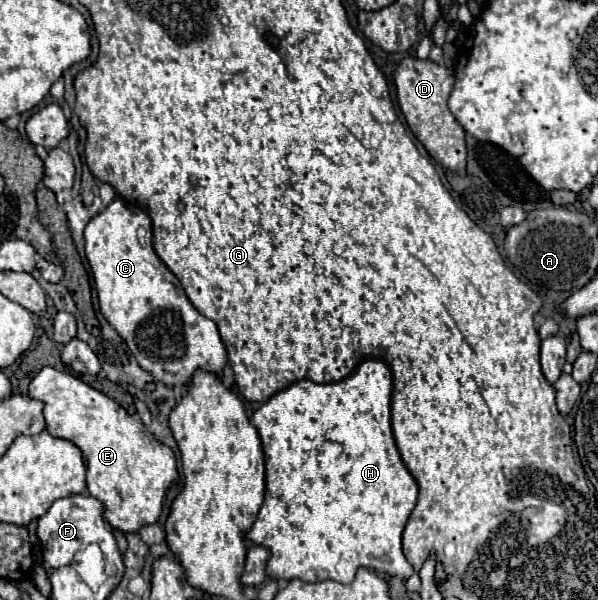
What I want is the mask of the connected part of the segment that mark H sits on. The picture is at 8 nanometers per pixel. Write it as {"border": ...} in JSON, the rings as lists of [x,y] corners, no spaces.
{"border":[[[374,357],[374,359],[364,359],[354,371],[352,375],[348,375],[342,381],[334,381],[334,383],[314,383],[310,379],[302,379],[292,383],[290,387],[282,389],[280,393],[272,395],[250,419],[250,423],[258,429],[260,441],[262,443],[262,451],[266,457],[266,497],[264,503],[258,511],[258,517],[250,529],[250,533],[246,533],[246,537],[262,547],[268,547],[272,557],[268,561],[268,577],[272,579],[302,579],[308,583],[318,583],[318,581],[338,581],[338,583],[352,583],[358,567],[366,567],[366,569],[374,569],[374,571],[384,571],[388,575],[398,575],[402,579],[408,579],[410,575],[414,575],[414,567],[406,561],[404,553],[402,553],[402,545],[400,545],[400,535],[404,531],[404,525],[416,505],[416,497],[418,497],[418,483],[412,477],[412,473],[406,469],[398,447],[394,443],[394,435],[392,435],[392,427],[388,427],[388,419],[390,419],[390,405],[388,405],[388,395],[392,395],[392,371],[388,367],[388,363],[384,363],[382,359]]]}

